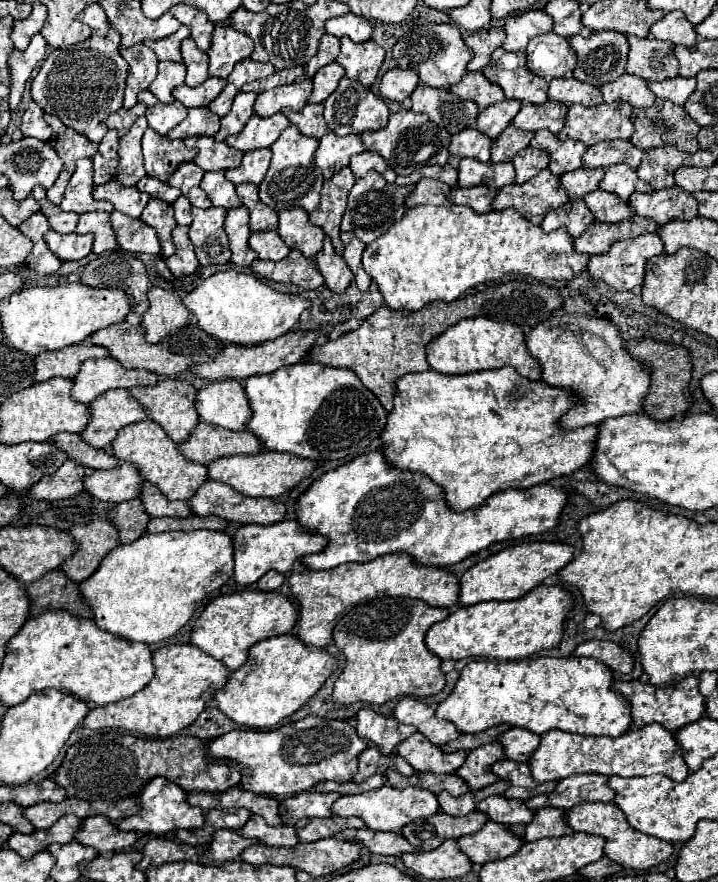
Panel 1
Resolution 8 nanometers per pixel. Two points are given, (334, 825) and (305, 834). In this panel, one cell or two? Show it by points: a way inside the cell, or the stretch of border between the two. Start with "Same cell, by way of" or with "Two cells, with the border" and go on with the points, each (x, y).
Same cell, by way of (316, 823)

